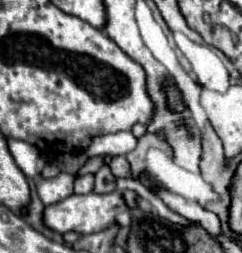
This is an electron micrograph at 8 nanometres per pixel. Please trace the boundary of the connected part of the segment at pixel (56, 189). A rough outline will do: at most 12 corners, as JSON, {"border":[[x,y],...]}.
{"border":[[73,175],[41,179],[37,193],[45,205],[73,193]]}

